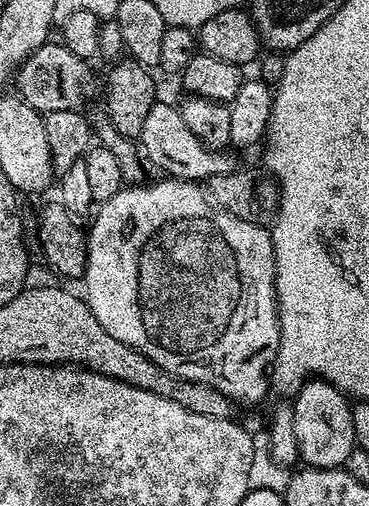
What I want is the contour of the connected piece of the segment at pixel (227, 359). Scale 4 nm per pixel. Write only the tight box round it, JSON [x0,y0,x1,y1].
[83,178,281,404]

